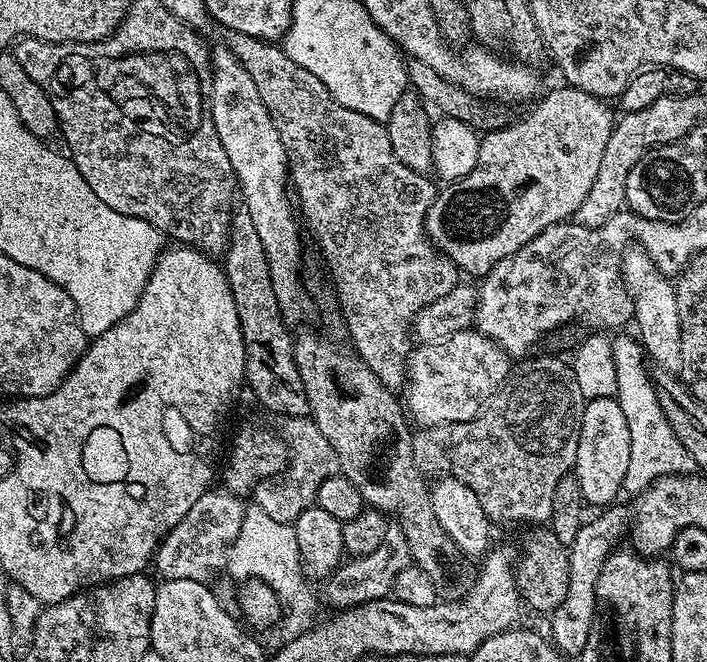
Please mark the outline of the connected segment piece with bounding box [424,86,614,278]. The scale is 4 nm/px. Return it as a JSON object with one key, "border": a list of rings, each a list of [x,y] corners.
{"border":[[[571,86],[559,87],[544,97],[541,95],[536,109],[517,124],[508,122],[503,128],[485,131],[474,170],[437,191],[424,229],[429,240],[443,256],[456,264],[461,273],[483,277],[495,264],[502,262],[502,258],[510,258],[510,254],[522,250],[522,246],[526,246],[530,238],[542,234],[542,230],[575,217],[586,194],[590,194],[598,166],[602,166],[606,142],[610,142],[614,115],[608,109],[609,101]]]}

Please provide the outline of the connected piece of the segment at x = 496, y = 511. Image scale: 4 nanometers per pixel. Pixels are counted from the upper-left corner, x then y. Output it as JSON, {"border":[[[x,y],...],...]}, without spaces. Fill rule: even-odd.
{"border":[[[548,360],[515,376],[470,422],[438,424],[420,434],[424,436],[417,435],[412,441],[412,452],[424,452],[425,469],[437,468],[437,473],[456,476],[470,486],[470,490],[478,494],[478,502],[482,502],[482,510],[486,510],[489,521],[526,519],[533,520],[536,526],[544,526],[548,524],[554,506],[554,490],[558,490],[558,482],[573,471],[568,460],[575,460],[578,454],[579,428],[586,399],[571,367],[560,360]]]}

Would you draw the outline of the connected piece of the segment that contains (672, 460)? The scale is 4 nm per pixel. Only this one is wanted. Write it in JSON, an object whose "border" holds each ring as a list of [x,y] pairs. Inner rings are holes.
{"border":[[[628,336],[615,337],[612,340],[613,360],[616,368],[617,390],[614,397],[619,402],[630,430],[630,466],[627,467],[623,491],[639,494],[647,490],[663,476],[677,476],[689,471],[691,460],[688,451],[678,441],[674,430],[666,422],[657,400],[655,385],[646,365],[643,347],[637,339]]]}

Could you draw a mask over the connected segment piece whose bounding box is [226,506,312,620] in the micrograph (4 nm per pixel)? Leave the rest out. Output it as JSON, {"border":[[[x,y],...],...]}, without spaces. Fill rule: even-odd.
{"border":[[[252,506],[245,511],[242,528],[238,538],[228,548],[226,572],[237,576],[243,582],[255,578],[266,582],[278,594],[281,605],[286,609],[286,616],[292,620],[304,620],[312,612],[312,592],[308,589],[304,565],[300,563],[298,538],[293,525],[274,522],[274,518],[258,507]]]}

